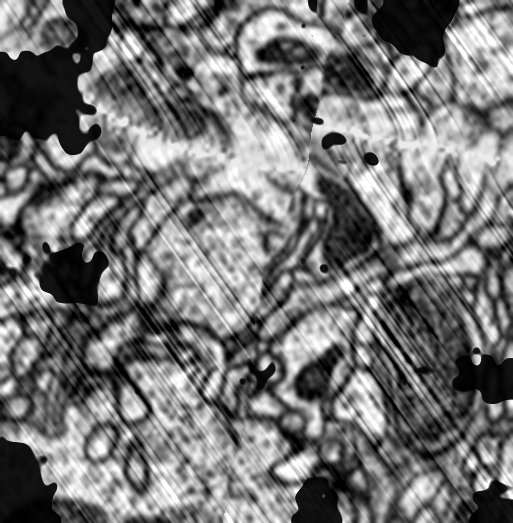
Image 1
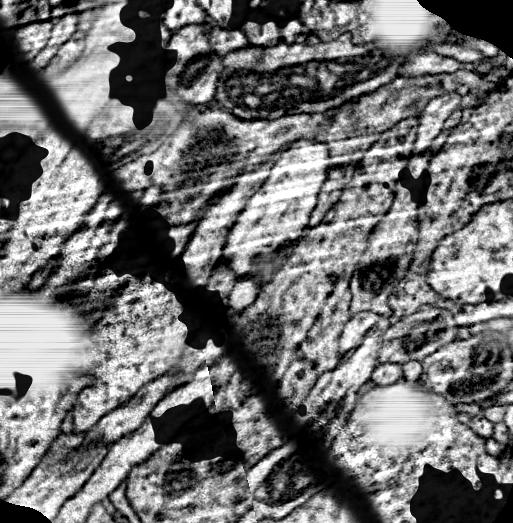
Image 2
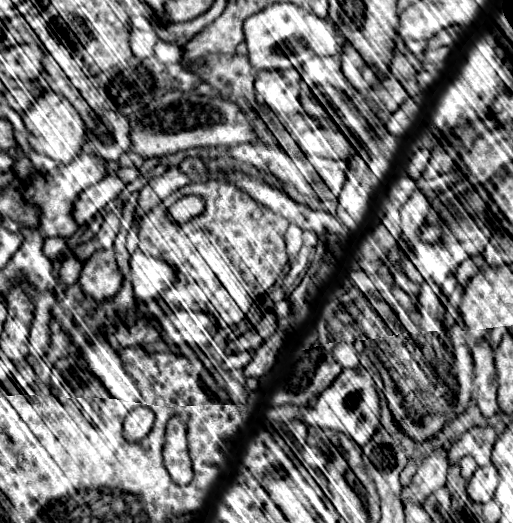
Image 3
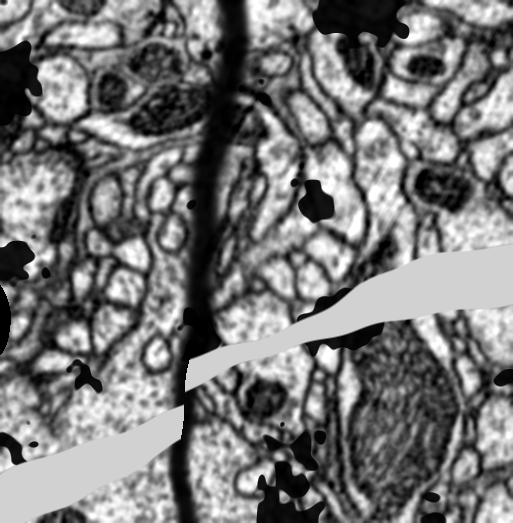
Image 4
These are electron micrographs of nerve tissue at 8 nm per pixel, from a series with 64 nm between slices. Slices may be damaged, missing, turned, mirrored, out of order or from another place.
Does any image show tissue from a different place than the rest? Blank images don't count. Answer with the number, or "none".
2

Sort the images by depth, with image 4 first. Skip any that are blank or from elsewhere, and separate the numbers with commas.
4, 1, 3

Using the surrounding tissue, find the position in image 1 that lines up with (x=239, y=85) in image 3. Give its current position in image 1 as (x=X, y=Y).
(x=228, y=91)

